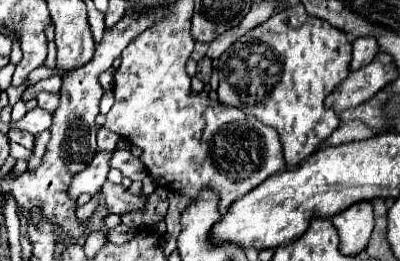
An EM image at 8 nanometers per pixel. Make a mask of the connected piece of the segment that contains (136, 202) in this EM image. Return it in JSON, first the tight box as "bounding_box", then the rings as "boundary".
{"bounding_box":[101,181,145,215],"boundary":[[[105,181],[105,185],[101,187],[101,195],[105,207],[117,215],[123,215],[127,211],[137,211],[145,205],[143,195],[131,195],[123,185],[115,185],[111,181]]]}

